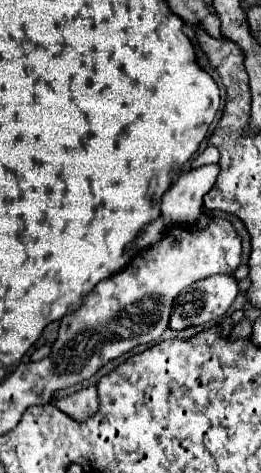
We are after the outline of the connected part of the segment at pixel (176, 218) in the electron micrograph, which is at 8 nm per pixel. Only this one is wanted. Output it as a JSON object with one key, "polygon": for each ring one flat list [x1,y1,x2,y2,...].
{"polygon":[[218,164,202,166,182,174,162,196,162,218,166,226,192,226,202,212,202,198,214,186]]}

